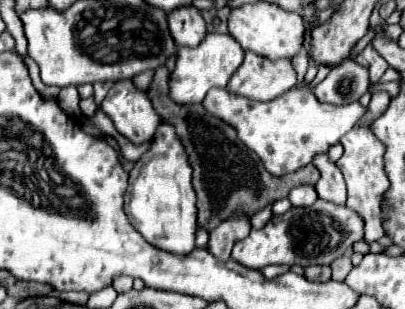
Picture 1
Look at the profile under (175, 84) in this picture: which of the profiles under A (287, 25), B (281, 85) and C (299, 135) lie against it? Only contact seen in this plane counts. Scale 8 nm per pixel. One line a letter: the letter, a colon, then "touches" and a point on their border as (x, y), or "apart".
A: touches (236, 40)
B: touches (236, 69)
C: touches (212, 89)

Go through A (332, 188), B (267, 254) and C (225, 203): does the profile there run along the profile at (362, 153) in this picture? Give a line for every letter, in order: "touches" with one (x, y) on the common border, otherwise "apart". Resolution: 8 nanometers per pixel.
A: touches (344, 181)
B: touches (359, 217)
C: apart

